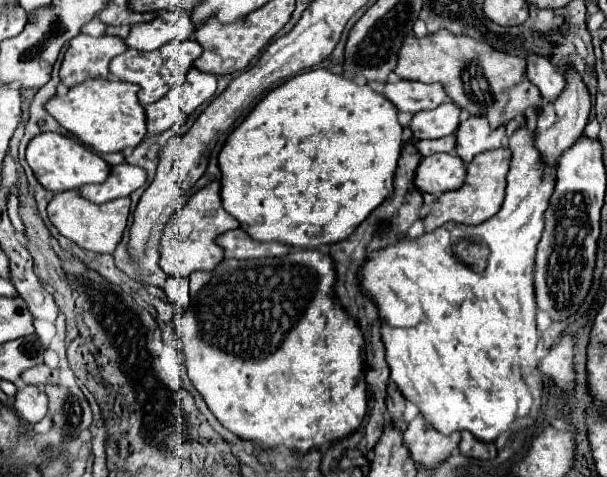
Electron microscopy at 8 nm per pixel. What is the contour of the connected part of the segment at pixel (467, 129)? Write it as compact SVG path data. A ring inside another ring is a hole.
M471 115L467 121L459 125L455 135L457 135L457 153L459 157L463 157L465 163L469 163L477 153L499 149L501 139L505 137L505 127L491 129L483 115Z

